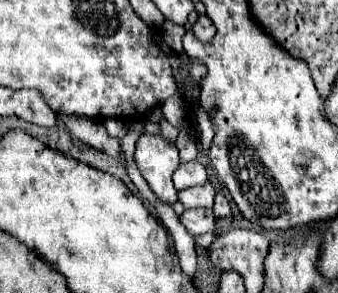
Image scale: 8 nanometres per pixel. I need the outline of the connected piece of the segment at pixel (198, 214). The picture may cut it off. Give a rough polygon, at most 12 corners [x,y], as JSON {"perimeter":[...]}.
{"perimeter":[[185,209],[179,221],[193,237],[215,231],[211,209]]}

